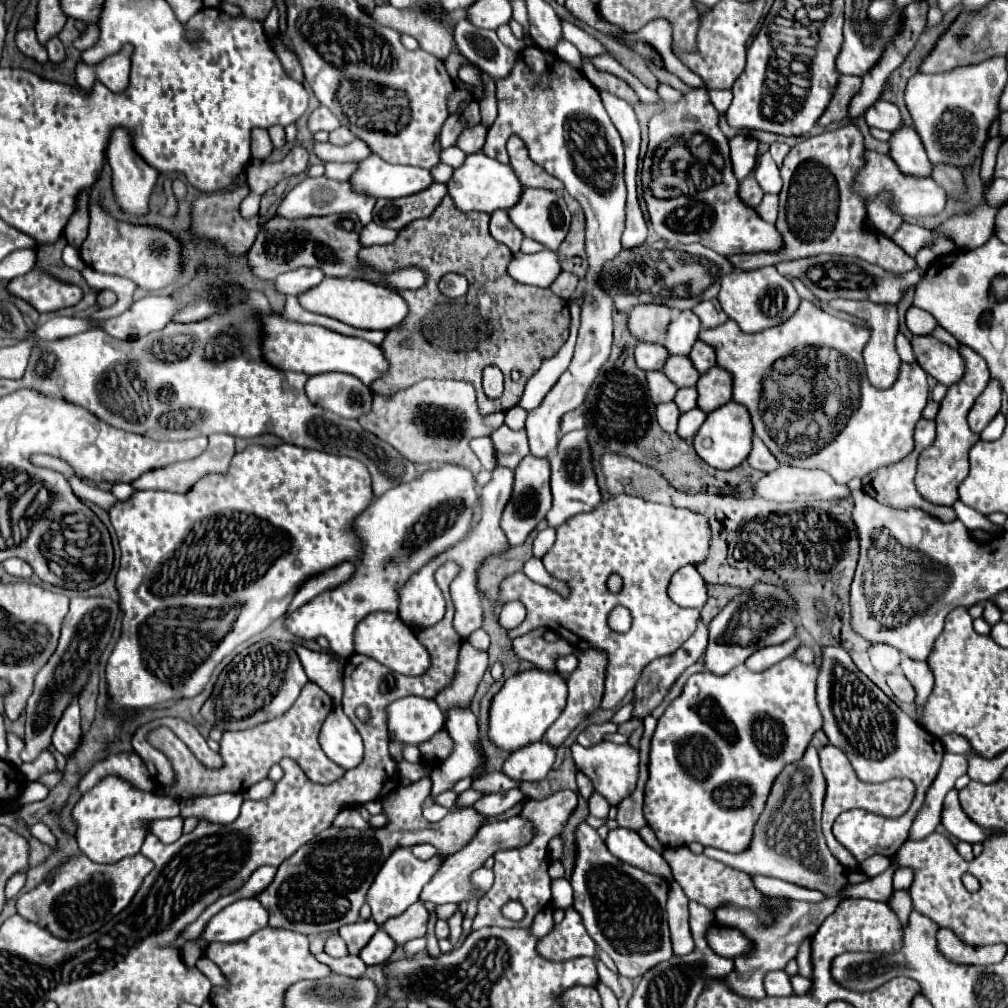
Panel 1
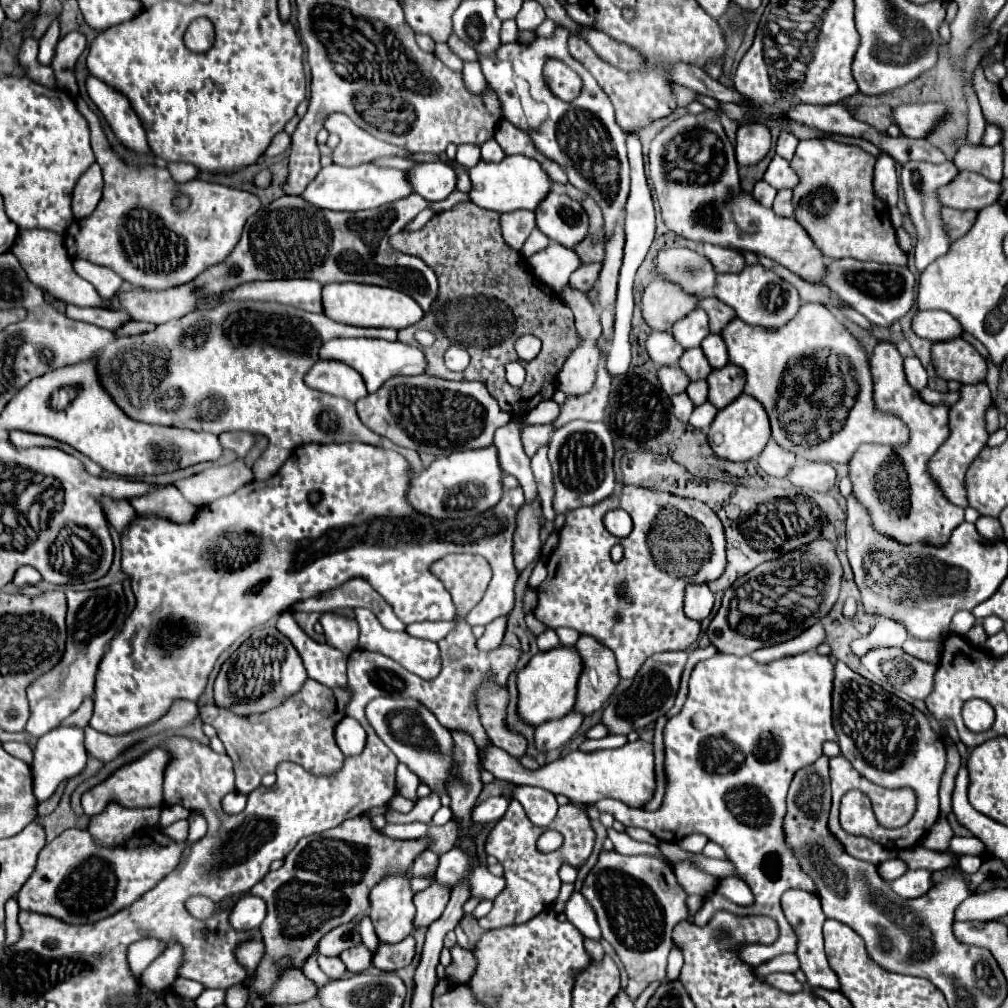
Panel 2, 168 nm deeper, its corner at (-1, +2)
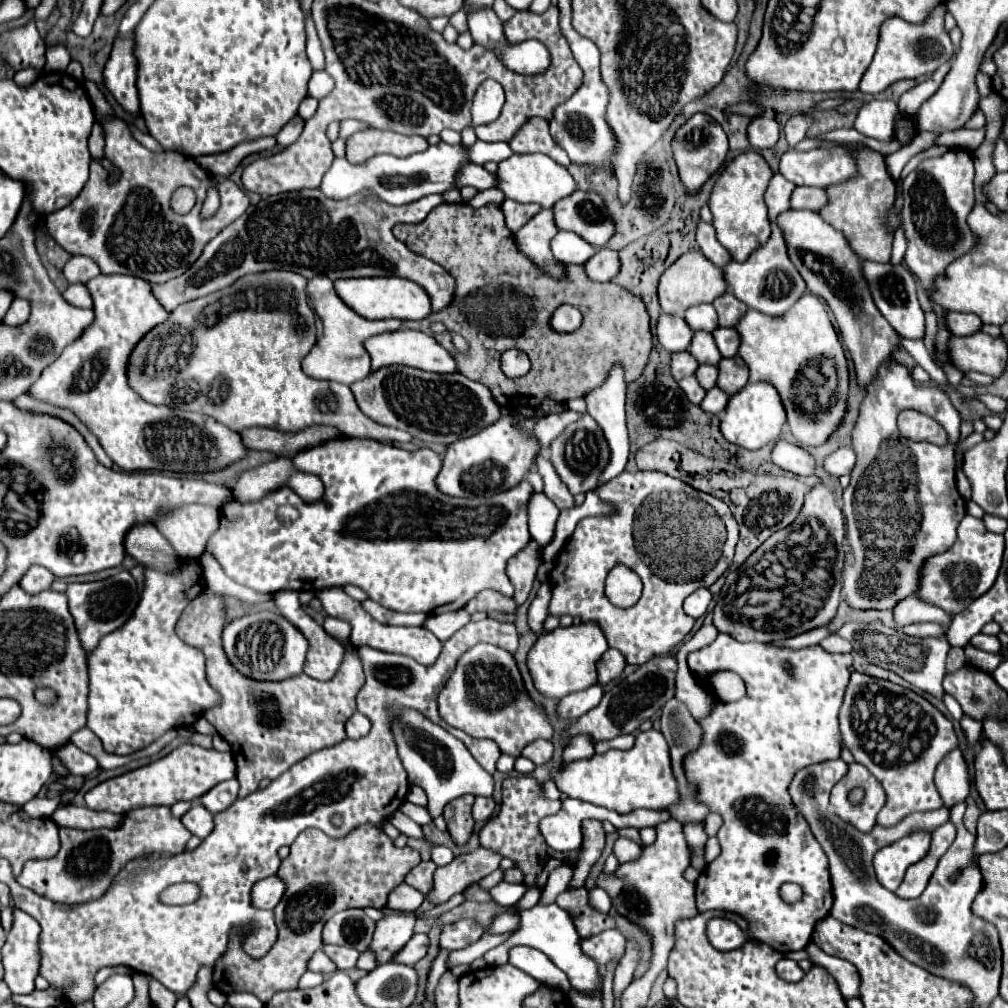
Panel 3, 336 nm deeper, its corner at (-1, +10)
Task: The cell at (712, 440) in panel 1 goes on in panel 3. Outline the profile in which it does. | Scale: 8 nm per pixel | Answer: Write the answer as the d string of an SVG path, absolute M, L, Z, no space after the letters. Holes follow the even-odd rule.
M760 382L760 384L748 384L740 392L730 396L724 416L720 418L720 432L728 442L736 446L742 446L746 450L758 450L780 438L784 422L786 422L786 412L776 388L772 388L766 382Z

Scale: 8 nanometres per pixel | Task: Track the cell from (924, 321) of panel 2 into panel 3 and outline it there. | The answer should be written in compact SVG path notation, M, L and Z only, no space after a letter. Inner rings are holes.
M946 312L948 330L952 330L952 336L968 336L980 330L982 322L976 314L964 314L964 312Z

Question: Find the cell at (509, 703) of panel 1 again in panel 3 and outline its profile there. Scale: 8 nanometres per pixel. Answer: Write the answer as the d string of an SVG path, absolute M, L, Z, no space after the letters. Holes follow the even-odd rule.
M572 624L568 628L558 626L552 632L538 636L538 642L528 652L528 670L536 690L546 698L564 698L568 694L586 690L596 684L596 660L608 650L608 642L598 624Z

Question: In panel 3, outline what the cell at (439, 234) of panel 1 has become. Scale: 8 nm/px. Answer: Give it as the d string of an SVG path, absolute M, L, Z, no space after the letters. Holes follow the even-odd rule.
M464 202L460 204L440 204L436 206L420 224L396 224L394 226L394 236L404 242L412 252L426 256L434 260L436 264L444 266L456 280L456 290L452 302L440 310L432 312L428 318L418 320L418 322L404 322L404 328L420 330L424 334L430 332L430 322L442 322L446 326L444 334L432 334L432 338L442 344L450 354L456 354L454 360L458 364L458 372L464 374L470 380L482 382L484 386L490 388L494 400L508 410L516 410L520 406L534 408L538 406L544 398L552 398L558 402L568 402L570 398L584 396L592 388L600 386L606 378L606 372L612 368L614 362L622 362L626 370L626 382L636 380L646 362L648 354L652 350L652 336L650 336L650 320L648 312L642 304L642 300L628 290L610 284L610 282L592 282L586 278L582 266L566 266L568 268L568 282L558 282L554 278L548 278L540 268L536 268L520 250L516 248L516 242L512 240L510 232L510 242L508 242L508 228L504 224L504 214L500 206L488 204L482 208L472 208ZM562 304L570 304L582 312L582 326L574 330L572 334L560 334L552 330L550 318L554 310ZM448 332L458 332L470 342L470 352L460 354L454 350L450 334ZM518 348L528 354L530 358L530 372L520 378L508 378L502 368L500 368L500 356L502 352Z

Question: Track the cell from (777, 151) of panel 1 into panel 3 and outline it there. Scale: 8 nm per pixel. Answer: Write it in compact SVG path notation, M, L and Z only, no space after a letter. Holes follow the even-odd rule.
M796 114L796 116L792 116L792 118L786 122L786 126L784 126L784 136L786 136L786 142L788 142L790 148L794 148L798 142L804 140L810 122L812 122L812 120L810 120L808 114Z

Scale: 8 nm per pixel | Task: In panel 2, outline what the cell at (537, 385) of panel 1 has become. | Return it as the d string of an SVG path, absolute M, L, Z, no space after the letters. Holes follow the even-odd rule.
M550 242L548 248L528 258L528 266L536 274L536 278L540 278L540 282L550 286L554 292L560 292L562 286L568 284L570 274L580 264L582 260L572 248L566 248L556 242Z

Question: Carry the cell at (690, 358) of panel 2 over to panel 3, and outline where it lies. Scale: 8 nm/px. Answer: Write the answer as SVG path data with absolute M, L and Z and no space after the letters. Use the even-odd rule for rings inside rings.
M694 332L688 352L698 360L698 364L718 364L722 360L712 334L708 332Z

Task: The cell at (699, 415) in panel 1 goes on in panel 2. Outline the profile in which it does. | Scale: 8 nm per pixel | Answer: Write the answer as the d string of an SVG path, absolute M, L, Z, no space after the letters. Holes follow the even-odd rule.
M704 402L702 406L696 406L696 408L694 408L692 418L690 418L690 424L692 424L694 428L708 430L710 424L712 424L712 420L716 418L716 414L718 414L718 408L712 406L710 402Z

